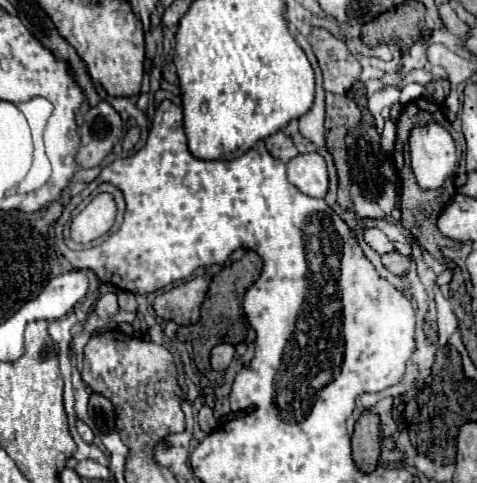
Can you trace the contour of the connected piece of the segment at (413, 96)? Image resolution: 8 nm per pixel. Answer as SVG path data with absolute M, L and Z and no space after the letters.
M407 84L407 86L403 86L401 88L401 98L399 98L399 102L401 104L409 104L411 100L417 100L417 98L421 98L421 94L423 94L423 84Z

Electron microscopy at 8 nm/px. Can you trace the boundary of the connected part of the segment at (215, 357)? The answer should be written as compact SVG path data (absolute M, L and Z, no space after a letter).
M217 344L211 350L211 366L213 370L227 370L235 356L235 346L233 344Z

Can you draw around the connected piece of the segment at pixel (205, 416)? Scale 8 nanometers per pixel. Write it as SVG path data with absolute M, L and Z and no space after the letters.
M203 406L203 408L199 410L199 428L201 428L205 434L209 434L209 432L215 430L215 426L217 426L217 420L215 420L211 408L209 408L209 406Z

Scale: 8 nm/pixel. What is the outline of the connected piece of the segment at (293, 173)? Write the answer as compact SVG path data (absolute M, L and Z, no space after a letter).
M317 152L299 154L287 164L289 182L303 194L313 198L325 198L327 194L327 168Z

